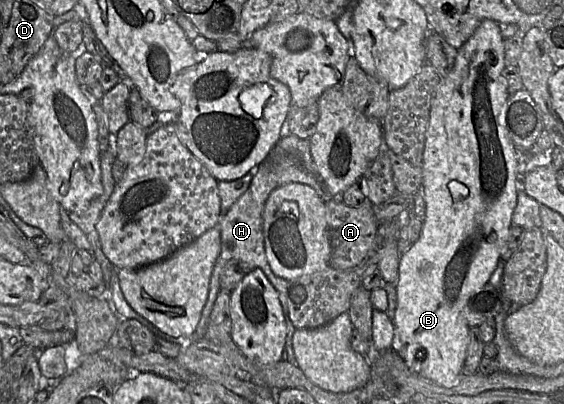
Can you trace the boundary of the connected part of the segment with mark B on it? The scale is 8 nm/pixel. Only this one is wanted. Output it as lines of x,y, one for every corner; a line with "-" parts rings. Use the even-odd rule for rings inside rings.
486,19
475,30
468,41
457,50
454,66
450,73
441,79
441,83
432,101
429,124
426,131
425,149
422,162
422,193
426,204
426,215
418,240
400,255
398,278
396,281
396,309
393,319
394,338
392,350
394,350
405,362
406,366
414,373
433,381
442,387
450,387
462,372
467,345
469,341
469,325
464,316
464,307
469,297
479,291
488,283
492,272
495,270
500,256
506,250
508,242
511,218
517,204
517,191
522,185
520,174
517,173
518,151
516,151
505,126
506,103
509,97
507,82
502,72
504,63
504,38
501,35
500,25
496,21
-
417,353
423,354
422,363
418,361

